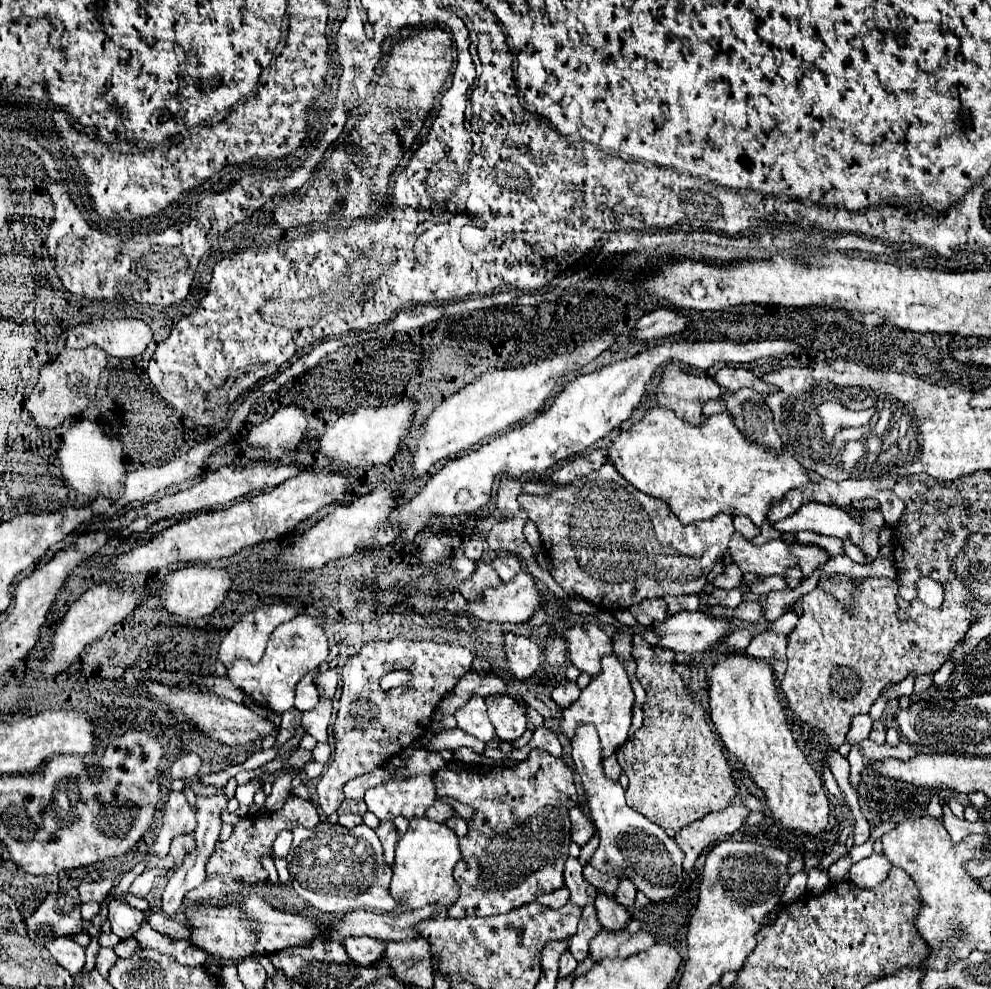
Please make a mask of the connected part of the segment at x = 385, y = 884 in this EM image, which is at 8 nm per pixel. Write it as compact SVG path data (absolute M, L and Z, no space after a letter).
M327 818L319 822L317 828L293 828L293 844L287 854L287 868L291 874L291 884L299 896L303 896L313 908L329 914L345 914L357 908L391 912L401 906L389 892L391 866L383 860L383 848L375 832L365 824L353 830L341 824L331 824Z

